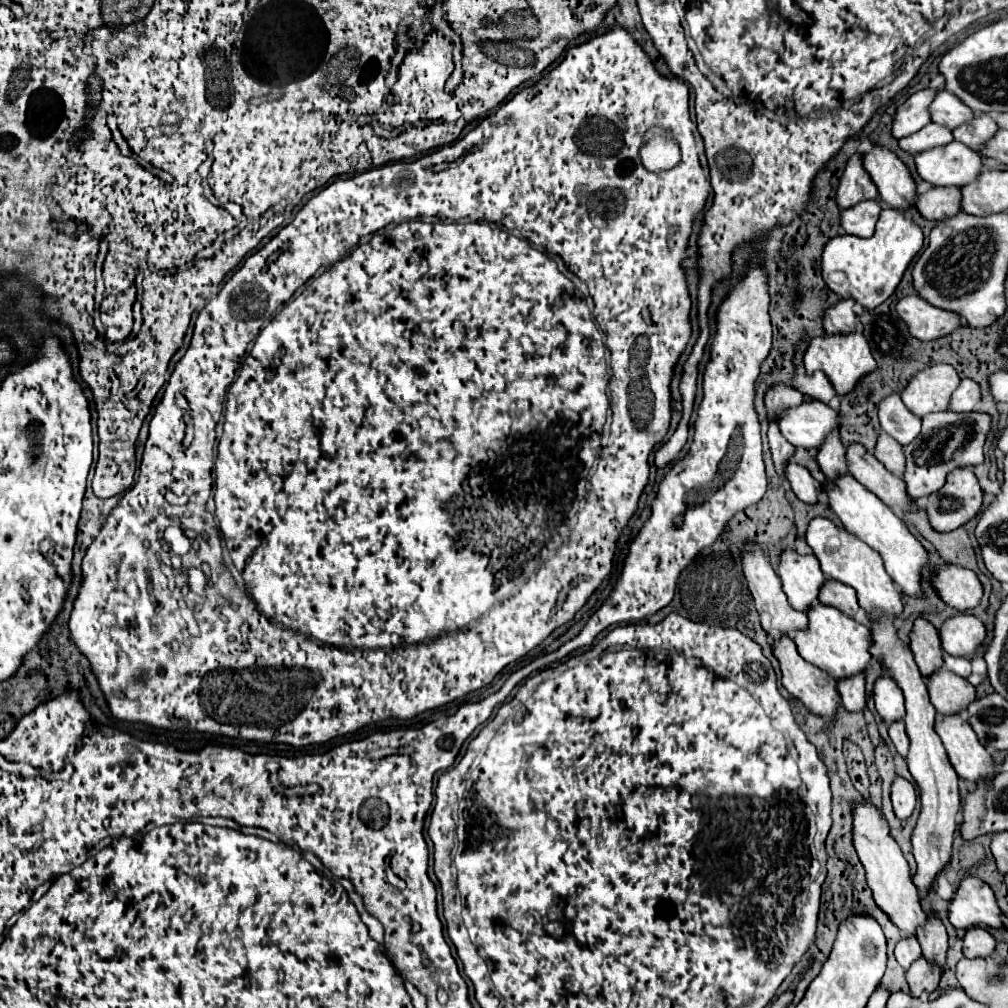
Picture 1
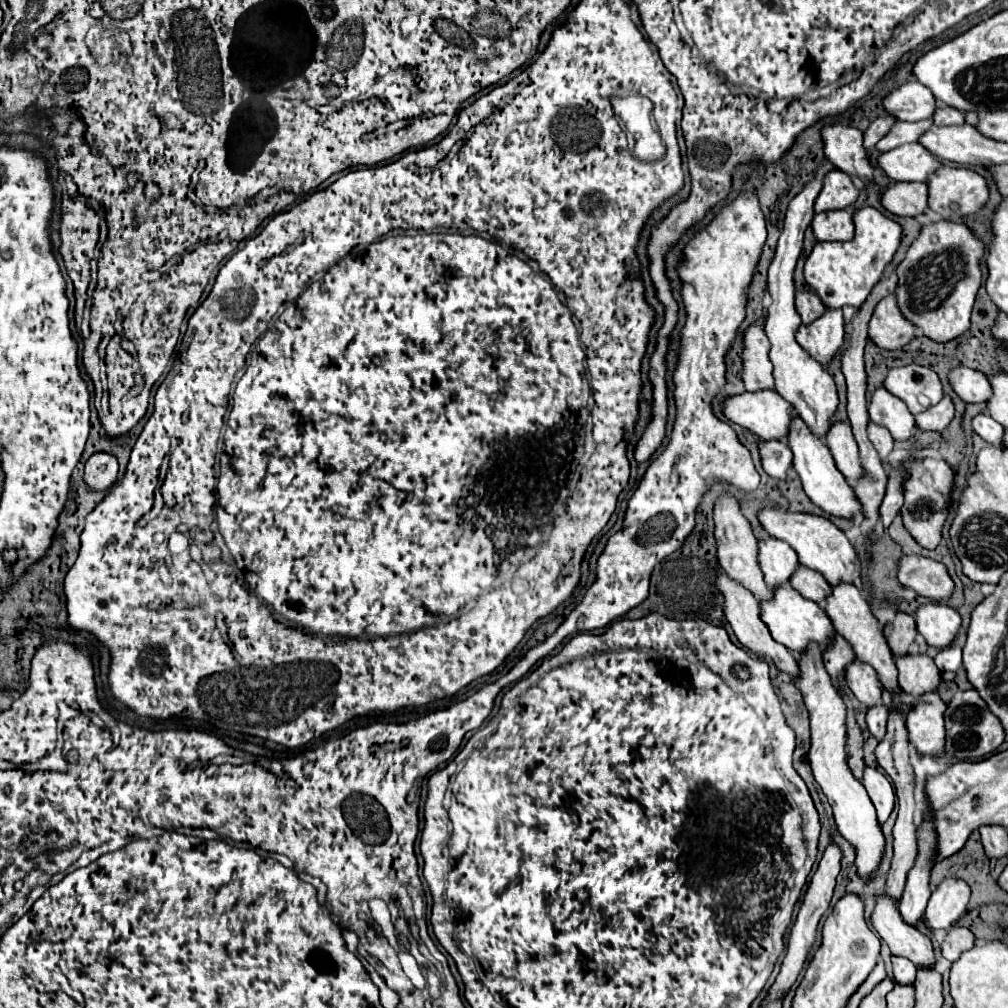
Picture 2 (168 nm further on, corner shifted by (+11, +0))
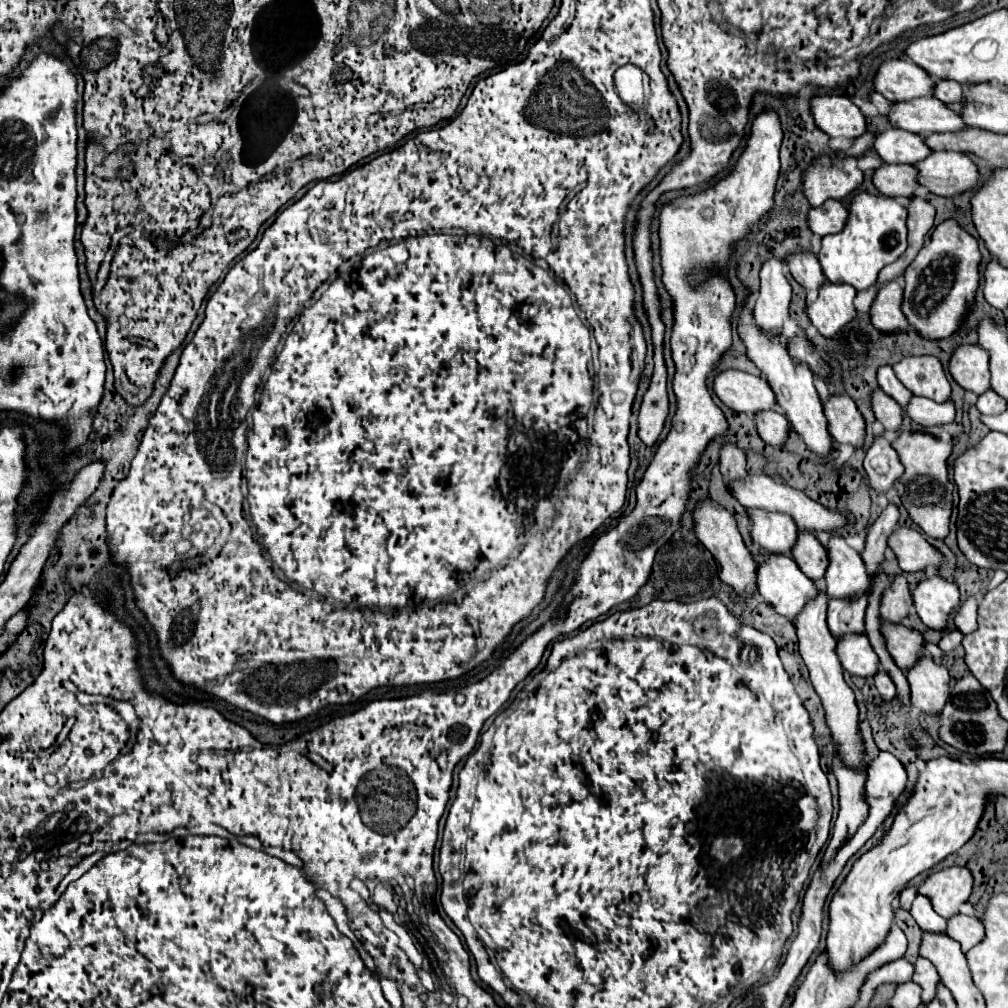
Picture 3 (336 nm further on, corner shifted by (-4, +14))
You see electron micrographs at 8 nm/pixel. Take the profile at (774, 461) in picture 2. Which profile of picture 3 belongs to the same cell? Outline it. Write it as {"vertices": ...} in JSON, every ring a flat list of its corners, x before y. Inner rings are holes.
{"vertices":[[758,412,756,414,756,426,758,426,758,434,760,438,774,446,774,448,784,448,786,440,790,436,790,422,784,414,778,412]]}

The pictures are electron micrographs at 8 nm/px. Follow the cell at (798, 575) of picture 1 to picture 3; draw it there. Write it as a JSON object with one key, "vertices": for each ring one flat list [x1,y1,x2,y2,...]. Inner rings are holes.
{"vertices":[[748,510,748,516,752,518,752,540,770,554,790,554,796,538,798,538,798,526,790,516,784,516,780,512,760,512,760,510]]}

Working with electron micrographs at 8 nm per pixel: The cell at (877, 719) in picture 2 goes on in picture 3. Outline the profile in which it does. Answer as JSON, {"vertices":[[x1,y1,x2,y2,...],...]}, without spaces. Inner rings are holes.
{"vertices":[[880,670,880,672,876,674,876,680,874,680,874,684,876,684,878,692,882,694,882,698,884,698,886,702,888,702,888,700,892,700,892,698,896,696,896,688,894,688,894,682,890,680,888,672]]}

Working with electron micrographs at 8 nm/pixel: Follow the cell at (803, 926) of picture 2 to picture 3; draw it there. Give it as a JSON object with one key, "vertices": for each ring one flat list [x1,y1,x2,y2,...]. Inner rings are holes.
{"vertices":[[840,760,834,762,834,774,840,786,840,812,832,832,832,840,822,856,822,866,836,856,840,846,844,846,868,818,866,788,864,788,866,776,852,776,844,768,844,764,840,764]]}

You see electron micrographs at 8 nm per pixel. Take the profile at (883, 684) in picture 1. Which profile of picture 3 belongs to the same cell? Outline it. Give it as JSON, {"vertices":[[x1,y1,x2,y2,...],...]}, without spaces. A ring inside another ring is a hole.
{"vertices":[[848,634,838,640,838,658,854,676,874,678,880,670,880,658,866,634]]}

